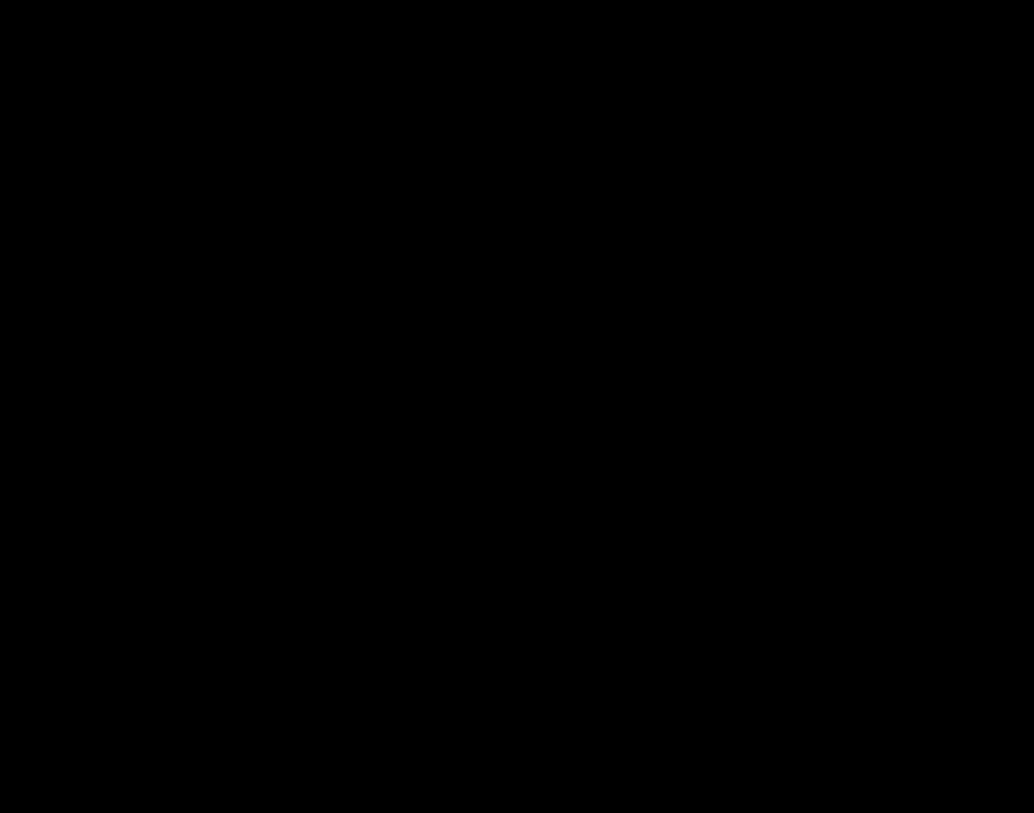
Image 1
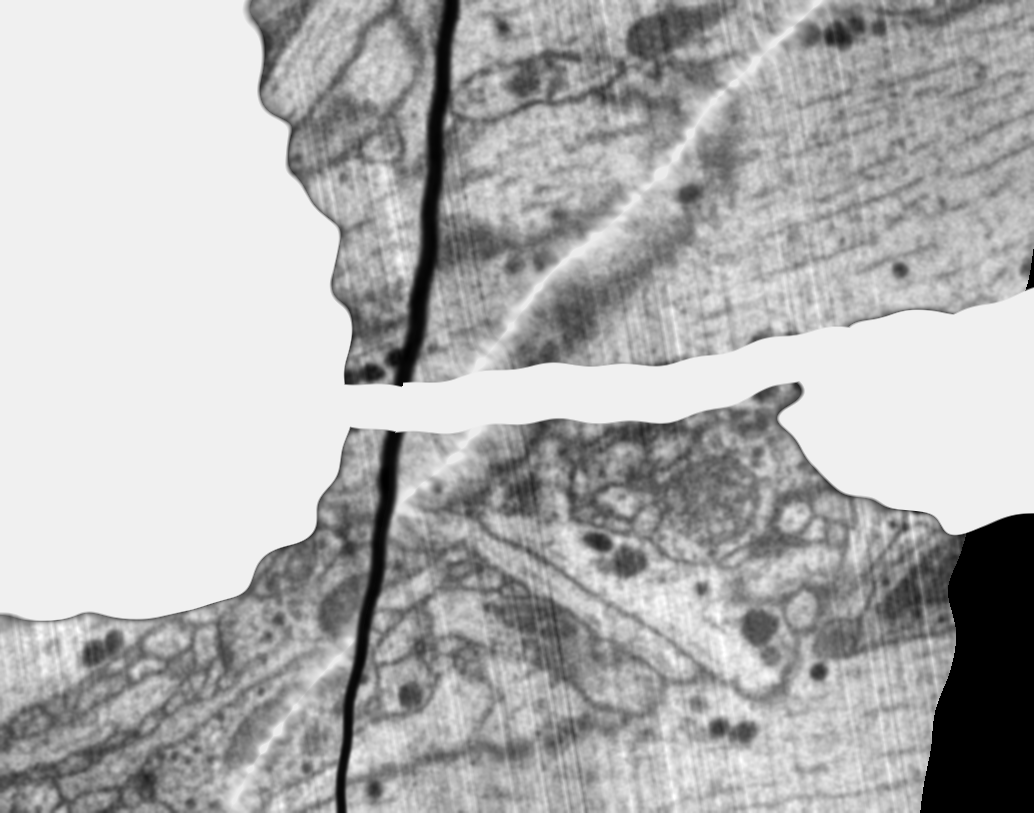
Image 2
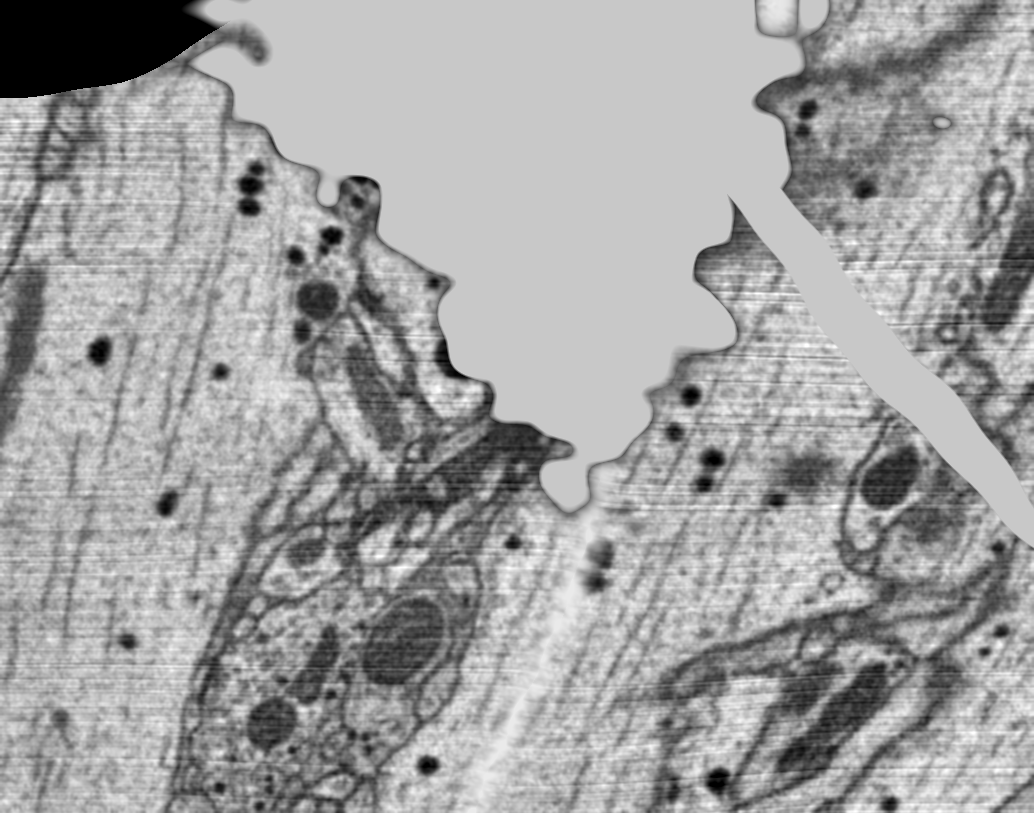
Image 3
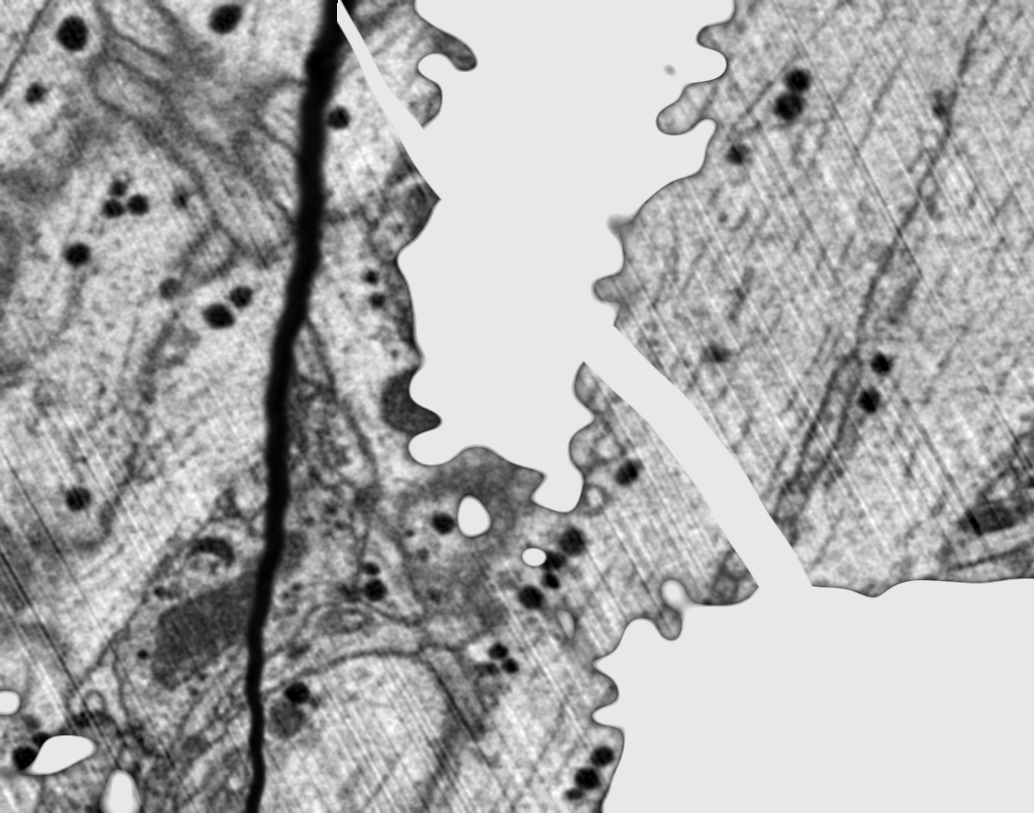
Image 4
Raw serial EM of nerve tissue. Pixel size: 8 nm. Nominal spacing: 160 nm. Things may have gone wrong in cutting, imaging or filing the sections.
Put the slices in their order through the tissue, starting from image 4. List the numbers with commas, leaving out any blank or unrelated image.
4, 2, 3

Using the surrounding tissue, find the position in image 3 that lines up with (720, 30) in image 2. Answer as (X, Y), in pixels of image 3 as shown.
(992, 278)

